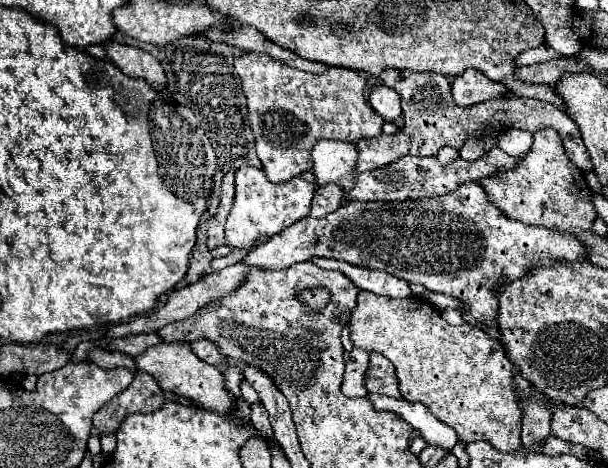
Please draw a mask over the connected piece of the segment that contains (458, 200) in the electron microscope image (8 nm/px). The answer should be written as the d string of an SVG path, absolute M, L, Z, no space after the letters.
M466 182L454 192L436 200L406 202L346 202L324 218L302 218L286 232L258 244L254 252L218 274L200 278L194 284L172 290L168 302L146 316L136 316L136 334L156 332L166 324L184 320L210 300L238 288L248 266L288 268L312 256L344 260L354 266L388 272L406 282L424 284L432 292L456 296L466 304L466 322L490 322L496 328L498 296L514 280L528 276L534 268L548 268L552 262L580 262L588 258L588 246L578 236L508 218L490 204L486 190L478 182Z

